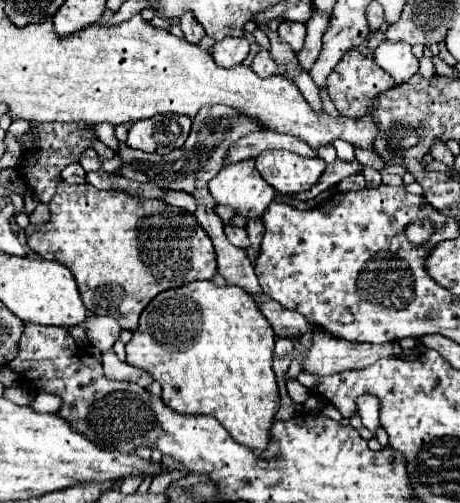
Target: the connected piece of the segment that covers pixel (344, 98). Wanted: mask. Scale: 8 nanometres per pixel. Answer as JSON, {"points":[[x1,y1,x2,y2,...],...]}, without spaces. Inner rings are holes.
{"points":[[358,49,346,51,344,57,338,61,338,65,332,69,332,73,326,79,326,89,328,89,330,99,334,101,336,109,340,113,348,113,348,117,362,117,362,115,366,115,372,109,374,99,378,95,382,95,384,91,392,89,394,85,396,85,394,79,384,69,380,69,374,63,374,59,364,57]]}

